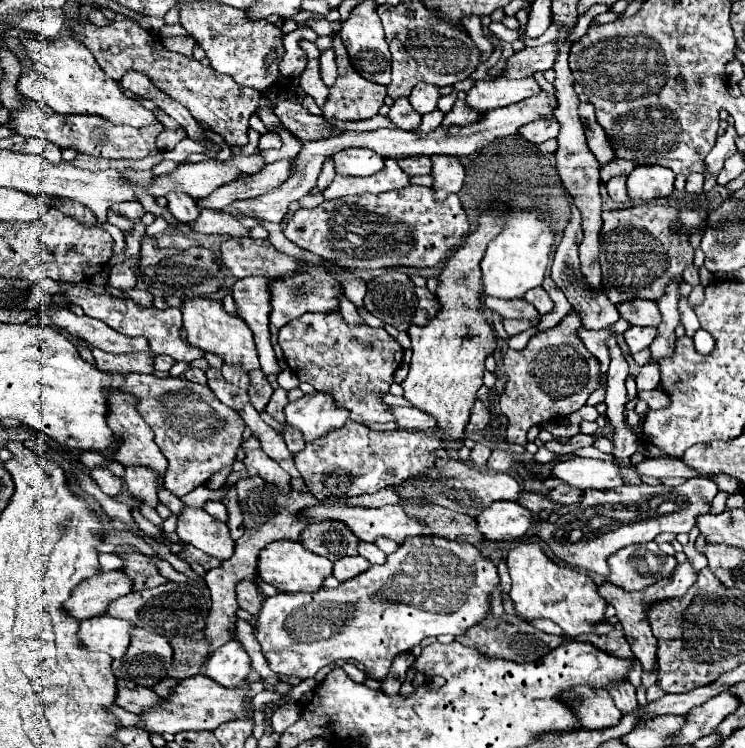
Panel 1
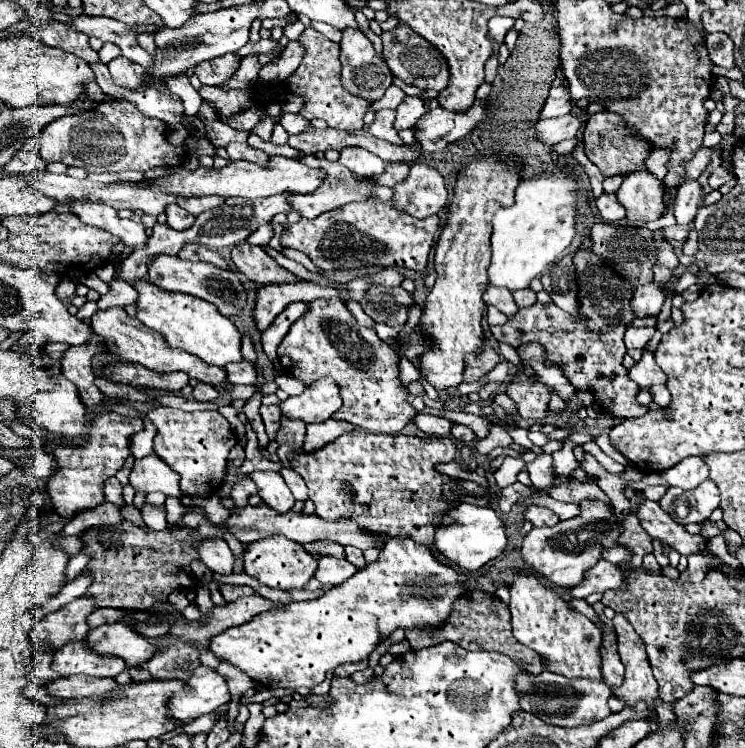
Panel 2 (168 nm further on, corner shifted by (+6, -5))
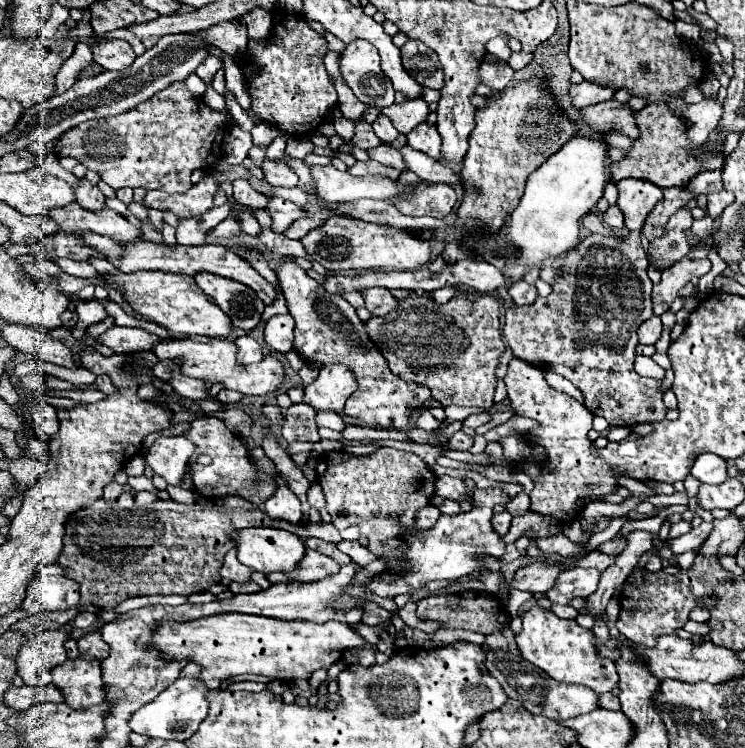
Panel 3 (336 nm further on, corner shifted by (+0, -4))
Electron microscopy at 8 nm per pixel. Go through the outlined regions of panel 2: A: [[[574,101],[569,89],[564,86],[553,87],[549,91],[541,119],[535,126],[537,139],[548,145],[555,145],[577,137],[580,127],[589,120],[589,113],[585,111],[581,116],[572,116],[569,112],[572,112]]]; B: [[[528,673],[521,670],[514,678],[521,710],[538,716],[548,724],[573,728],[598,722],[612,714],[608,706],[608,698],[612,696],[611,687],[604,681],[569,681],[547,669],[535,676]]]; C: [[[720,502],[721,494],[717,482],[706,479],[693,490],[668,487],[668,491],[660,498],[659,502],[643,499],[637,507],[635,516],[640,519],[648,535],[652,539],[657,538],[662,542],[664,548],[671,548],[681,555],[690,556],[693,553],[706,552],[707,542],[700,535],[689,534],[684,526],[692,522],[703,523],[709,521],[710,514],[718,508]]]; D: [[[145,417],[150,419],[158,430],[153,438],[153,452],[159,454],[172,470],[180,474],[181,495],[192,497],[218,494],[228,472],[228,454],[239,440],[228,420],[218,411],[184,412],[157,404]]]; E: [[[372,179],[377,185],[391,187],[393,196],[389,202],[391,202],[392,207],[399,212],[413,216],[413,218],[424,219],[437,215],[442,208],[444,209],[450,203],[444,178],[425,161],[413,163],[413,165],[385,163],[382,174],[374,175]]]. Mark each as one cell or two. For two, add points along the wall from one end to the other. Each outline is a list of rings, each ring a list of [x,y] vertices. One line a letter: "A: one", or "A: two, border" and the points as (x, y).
A: two, border (569, 113), (555, 116), (541, 119)
B: one
C: two, border (658, 502), (670, 514), (683, 526)
D: one
E: two, border (411, 165), (405, 178), (391, 187)

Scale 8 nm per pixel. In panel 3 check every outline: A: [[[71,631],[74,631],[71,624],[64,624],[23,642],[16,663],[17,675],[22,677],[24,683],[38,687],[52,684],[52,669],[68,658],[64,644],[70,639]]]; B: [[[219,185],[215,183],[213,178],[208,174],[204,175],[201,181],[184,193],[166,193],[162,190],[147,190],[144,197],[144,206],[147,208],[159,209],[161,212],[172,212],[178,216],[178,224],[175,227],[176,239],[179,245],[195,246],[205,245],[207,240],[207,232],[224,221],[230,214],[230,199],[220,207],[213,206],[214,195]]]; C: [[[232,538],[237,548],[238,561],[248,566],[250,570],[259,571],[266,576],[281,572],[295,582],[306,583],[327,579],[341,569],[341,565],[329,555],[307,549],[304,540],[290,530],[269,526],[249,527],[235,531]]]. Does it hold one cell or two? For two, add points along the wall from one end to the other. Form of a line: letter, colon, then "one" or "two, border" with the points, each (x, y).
A: one
B: two, border (213, 206), (200, 215), (179, 218)
C: two, border (307, 549), (297, 565), (291, 571), (285, 573)

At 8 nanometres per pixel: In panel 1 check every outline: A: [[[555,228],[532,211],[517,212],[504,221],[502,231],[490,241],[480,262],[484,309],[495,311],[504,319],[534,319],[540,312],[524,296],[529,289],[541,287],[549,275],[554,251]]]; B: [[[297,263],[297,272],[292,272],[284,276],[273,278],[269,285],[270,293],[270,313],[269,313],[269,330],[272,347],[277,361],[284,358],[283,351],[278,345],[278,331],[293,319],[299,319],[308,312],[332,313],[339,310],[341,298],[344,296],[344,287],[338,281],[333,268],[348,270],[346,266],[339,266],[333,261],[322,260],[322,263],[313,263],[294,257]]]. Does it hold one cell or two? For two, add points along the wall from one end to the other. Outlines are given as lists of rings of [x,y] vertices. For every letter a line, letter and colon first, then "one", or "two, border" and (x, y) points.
A: two, border (485, 298), (488, 296), (496, 296), (499, 299), (523, 298)
B: one

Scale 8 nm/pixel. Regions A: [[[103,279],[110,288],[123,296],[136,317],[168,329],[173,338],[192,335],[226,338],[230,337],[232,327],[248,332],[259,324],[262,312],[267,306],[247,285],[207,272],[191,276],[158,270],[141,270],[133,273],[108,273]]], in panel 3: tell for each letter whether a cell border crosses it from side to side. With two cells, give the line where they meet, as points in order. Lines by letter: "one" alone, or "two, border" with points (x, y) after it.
A: two, border (193, 276), (195, 284), (226, 313), (233, 326)

